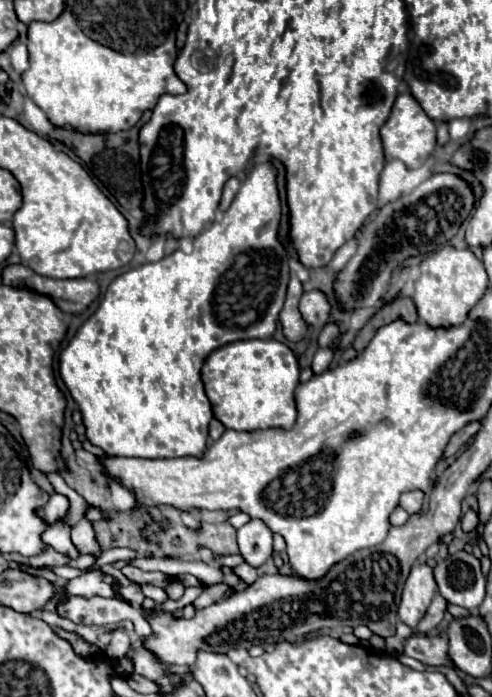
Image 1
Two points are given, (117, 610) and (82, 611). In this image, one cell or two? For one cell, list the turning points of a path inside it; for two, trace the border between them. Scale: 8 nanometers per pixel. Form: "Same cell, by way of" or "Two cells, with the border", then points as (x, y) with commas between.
Same cell, by way of (102, 603)

